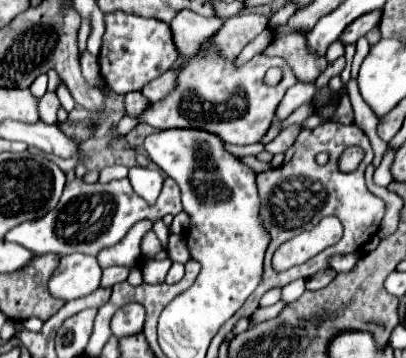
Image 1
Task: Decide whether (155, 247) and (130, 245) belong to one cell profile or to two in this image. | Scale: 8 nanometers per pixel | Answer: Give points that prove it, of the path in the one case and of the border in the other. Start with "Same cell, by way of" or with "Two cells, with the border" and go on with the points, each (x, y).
Two cells, with the border (144, 260), (141, 252), (141, 242), (143, 236), (145, 236), (145, 234), (147, 234), (147, 232), (150, 232), (152, 229)

